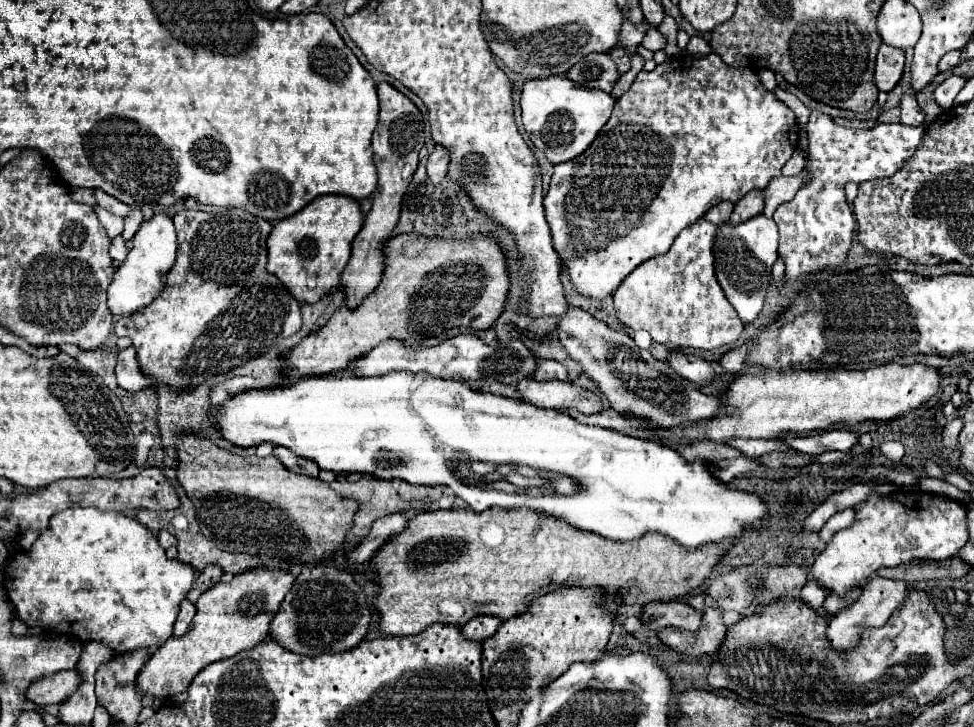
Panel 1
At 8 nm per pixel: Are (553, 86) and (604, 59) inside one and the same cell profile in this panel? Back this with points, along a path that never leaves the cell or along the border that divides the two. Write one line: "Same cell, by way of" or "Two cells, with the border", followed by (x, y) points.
Two cells, with the border (565, 76), (580, 87), (599, 89), (610, 94)

